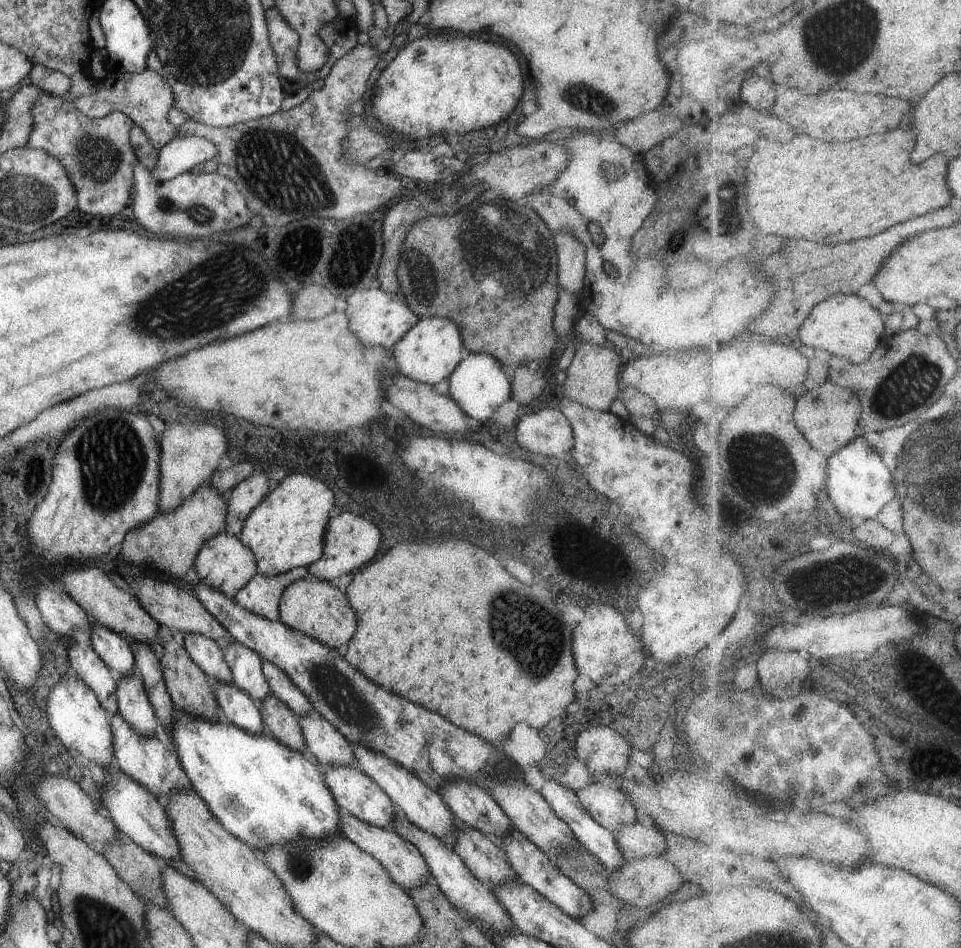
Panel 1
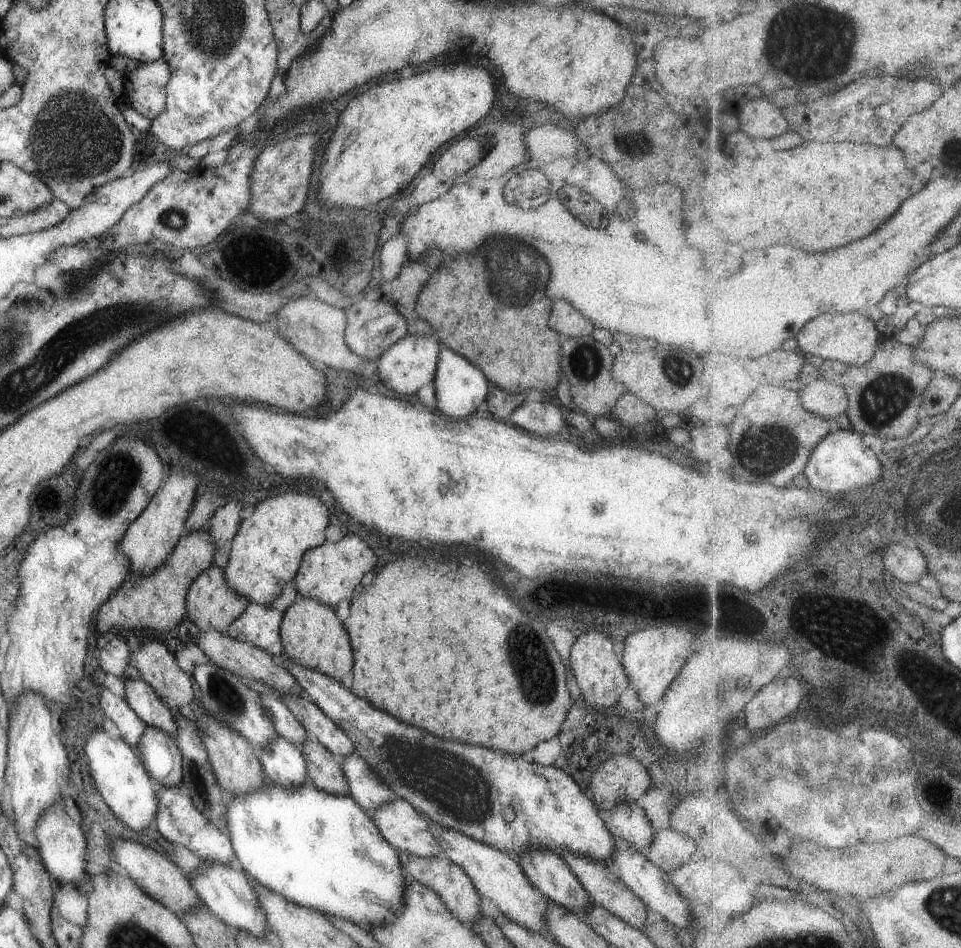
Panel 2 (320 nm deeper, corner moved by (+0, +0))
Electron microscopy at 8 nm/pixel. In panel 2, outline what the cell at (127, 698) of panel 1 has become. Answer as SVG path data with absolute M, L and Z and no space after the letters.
M146 725L139 734L134 750L139 755L147 776L155 785L182 785L181 756L173 734L165 734L153 726Z

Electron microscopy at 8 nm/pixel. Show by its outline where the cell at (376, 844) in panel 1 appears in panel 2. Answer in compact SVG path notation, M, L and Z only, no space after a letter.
M397 851L397 860L399 868L405 873L410 880L419 882L422 886L431 890L433 894L439 896L443 906L459 920L459 922L471 925L479 922L483 917L479 910L479 896L471 884L471 880L463 874L459 866L450 862L446 857L420 858L407 852Z

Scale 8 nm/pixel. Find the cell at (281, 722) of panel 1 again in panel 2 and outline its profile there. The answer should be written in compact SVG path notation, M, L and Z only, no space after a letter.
M307 736L301 744L300 753L305 762L307 782L327 794L347 795L347 782L341 774L339 761L314 738Z

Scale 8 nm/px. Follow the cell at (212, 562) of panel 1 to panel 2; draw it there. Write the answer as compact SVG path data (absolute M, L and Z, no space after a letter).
M212 563L205 570L201 570L201 574L197 574L187 588L184 599L185 618L200 630L215 630L226 634L229 624L243 612L247 602L241 594L237 594L233 588L227 586L224 568L219 568L217 564Z

